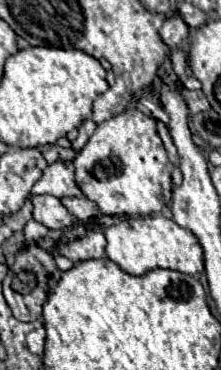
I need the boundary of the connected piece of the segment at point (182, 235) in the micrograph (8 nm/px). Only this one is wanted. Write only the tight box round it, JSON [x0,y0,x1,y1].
[105,214,205,276]

